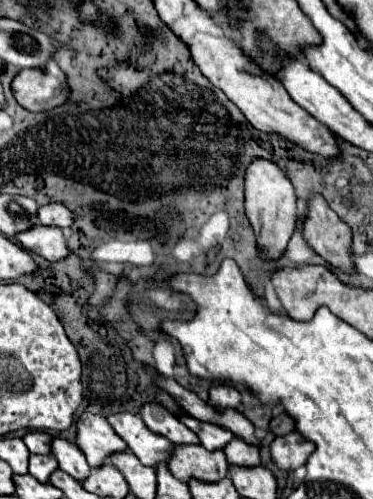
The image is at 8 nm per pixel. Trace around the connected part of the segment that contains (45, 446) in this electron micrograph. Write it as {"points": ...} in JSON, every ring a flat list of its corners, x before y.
{"points":[[27,432,23,436,23,442,31,454,49,454,51,452,51,436,47,432]]}

